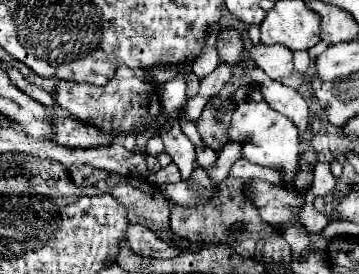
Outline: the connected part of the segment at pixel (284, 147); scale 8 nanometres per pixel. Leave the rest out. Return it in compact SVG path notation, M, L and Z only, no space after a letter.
M239 86L233 94L233 102L237 104L237 110L235 110L229 134L231 134L231 140L245 140L243 158L247 158L255 164L261 164L261 166L279 168L283 172L287 184L293 186L295 172L299 168L299 156L301 156L301 152L297 148L299 132L293 126L293 122L289 118L285 118L283 114L275 112L273 108L269 108L269 104L263 100L261 92L255 90L253 86Z

